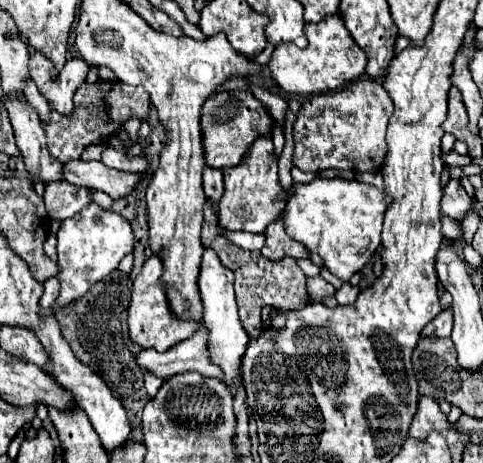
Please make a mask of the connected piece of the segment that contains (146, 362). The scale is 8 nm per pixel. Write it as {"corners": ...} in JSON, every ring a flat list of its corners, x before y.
{"corners":[[201,326,191,338,175,344,167,352,157,352,153,348,139,350,139,354,135,356,135,364,143,372,151,372,163,380,189,370,223,380,221,368,217,368,217,364,211,362,207,340,209,340,209,330]]}

